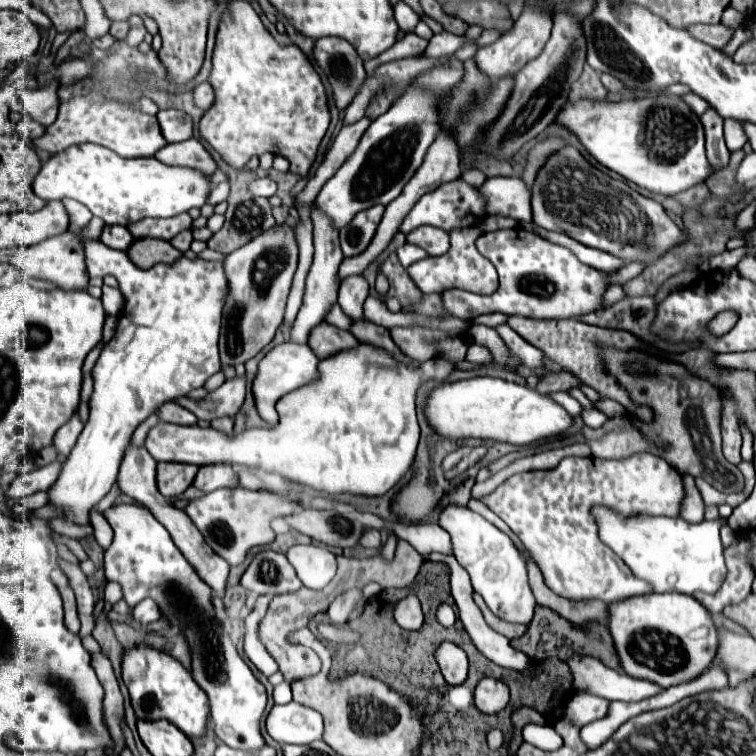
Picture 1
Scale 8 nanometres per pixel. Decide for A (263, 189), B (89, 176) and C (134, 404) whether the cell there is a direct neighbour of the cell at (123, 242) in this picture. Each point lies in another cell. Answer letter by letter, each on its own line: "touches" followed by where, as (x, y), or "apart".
A: apart
B: touches (116, 224)
C: touches (110, 246)

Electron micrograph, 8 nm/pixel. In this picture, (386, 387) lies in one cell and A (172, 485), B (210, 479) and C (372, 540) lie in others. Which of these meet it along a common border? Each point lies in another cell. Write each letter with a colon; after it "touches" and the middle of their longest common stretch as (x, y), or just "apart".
A: touches (179, 462)
B: touches (217, 464)
C: apart

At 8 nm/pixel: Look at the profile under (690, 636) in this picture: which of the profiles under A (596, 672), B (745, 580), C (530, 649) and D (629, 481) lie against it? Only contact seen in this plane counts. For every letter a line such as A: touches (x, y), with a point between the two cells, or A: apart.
A: touches (643, 678)
B: touches (704, 606)
C: touches (615, 646)
D: touches (630, 597)

